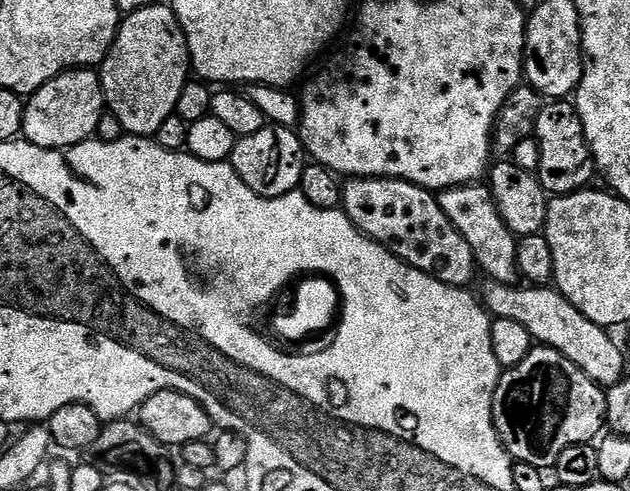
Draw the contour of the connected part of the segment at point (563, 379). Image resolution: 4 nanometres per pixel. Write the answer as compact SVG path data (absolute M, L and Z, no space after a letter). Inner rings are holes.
M537 345L519 365L502 370L493 398L493 424L501 444L516 462L553 469L563 449L593 443L602 434L605 391L563 353Z

